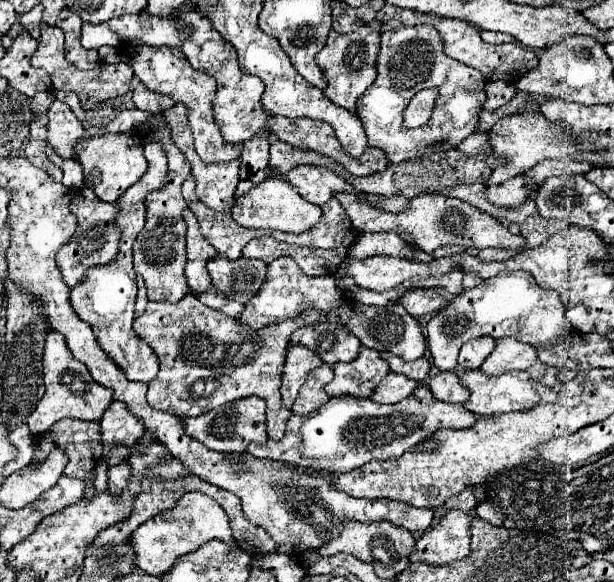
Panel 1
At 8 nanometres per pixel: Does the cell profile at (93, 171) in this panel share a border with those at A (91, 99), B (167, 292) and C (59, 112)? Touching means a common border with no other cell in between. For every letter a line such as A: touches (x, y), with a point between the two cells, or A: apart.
A: apart
B: touches (138, 137)
C: touches (75, 146)

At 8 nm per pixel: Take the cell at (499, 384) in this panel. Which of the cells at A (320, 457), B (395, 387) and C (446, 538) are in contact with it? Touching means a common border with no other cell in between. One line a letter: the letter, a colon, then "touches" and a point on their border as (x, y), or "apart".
A: touches (470, 411)
B: apart
C: apart

